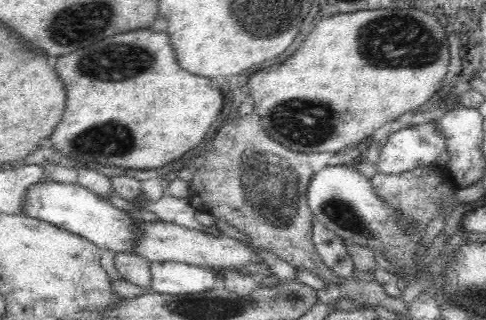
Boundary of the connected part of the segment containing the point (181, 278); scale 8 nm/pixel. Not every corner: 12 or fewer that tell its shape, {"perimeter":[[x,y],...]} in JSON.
{"perimeter":[[178,262],[150,264],[154,293],[212,290],[216,272]]}

